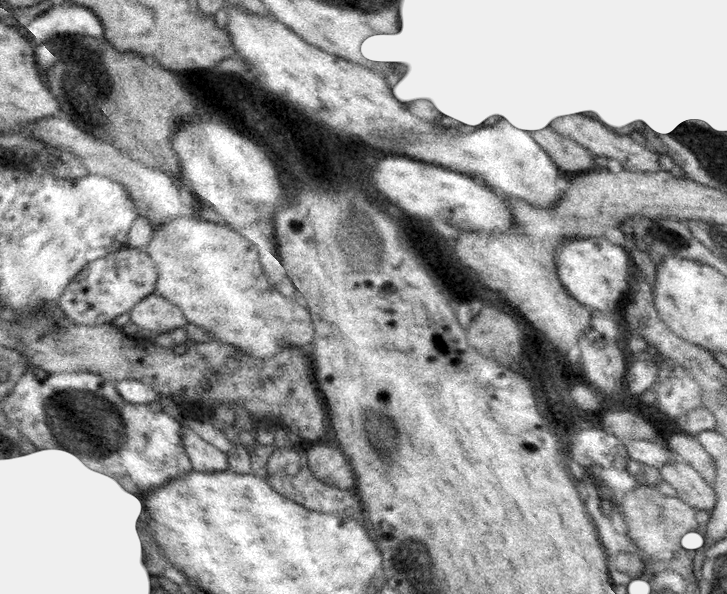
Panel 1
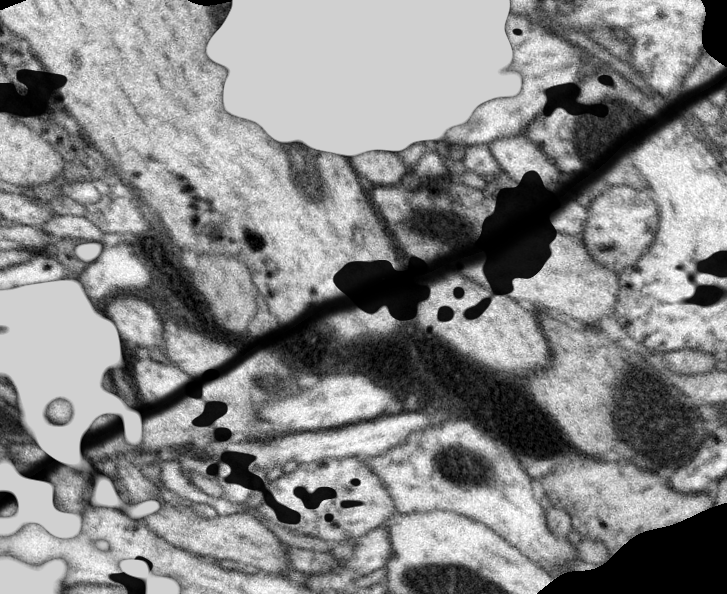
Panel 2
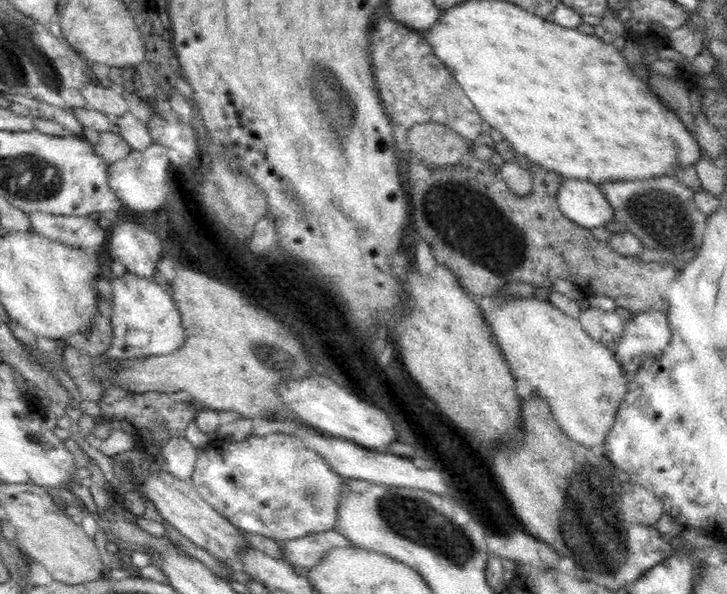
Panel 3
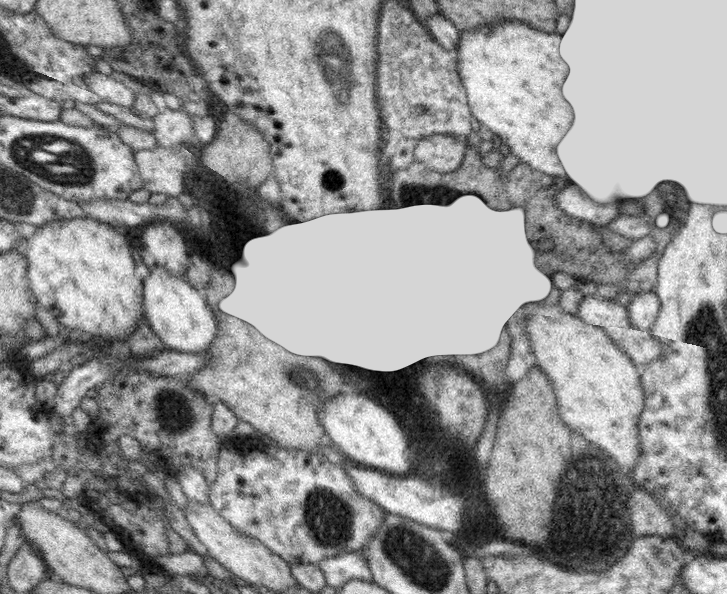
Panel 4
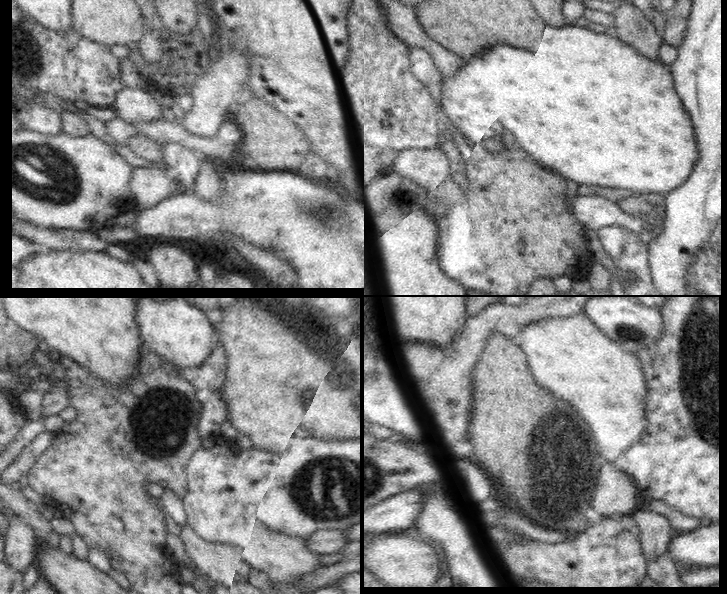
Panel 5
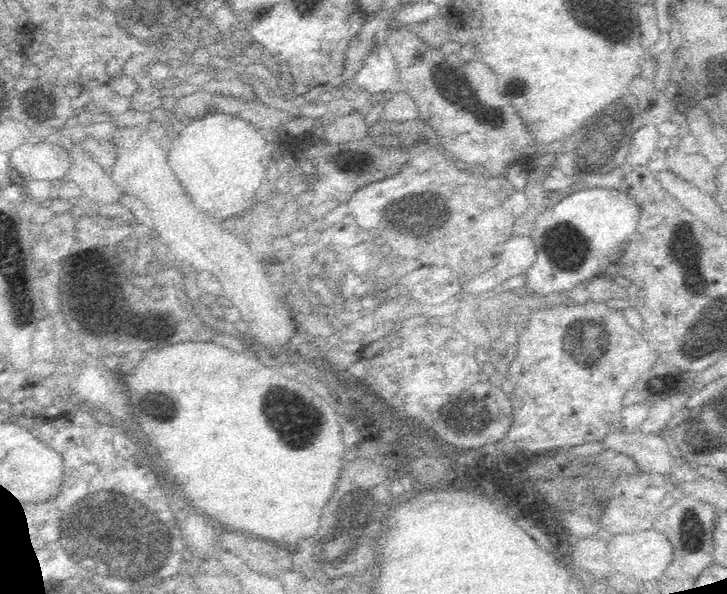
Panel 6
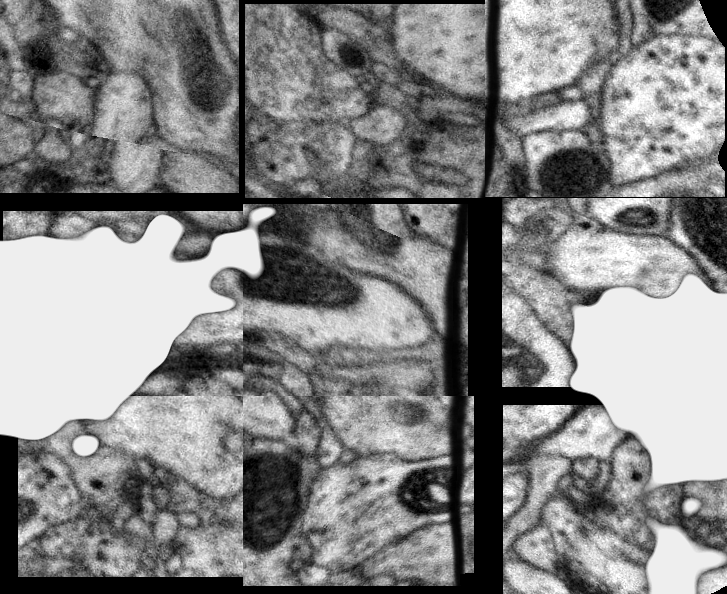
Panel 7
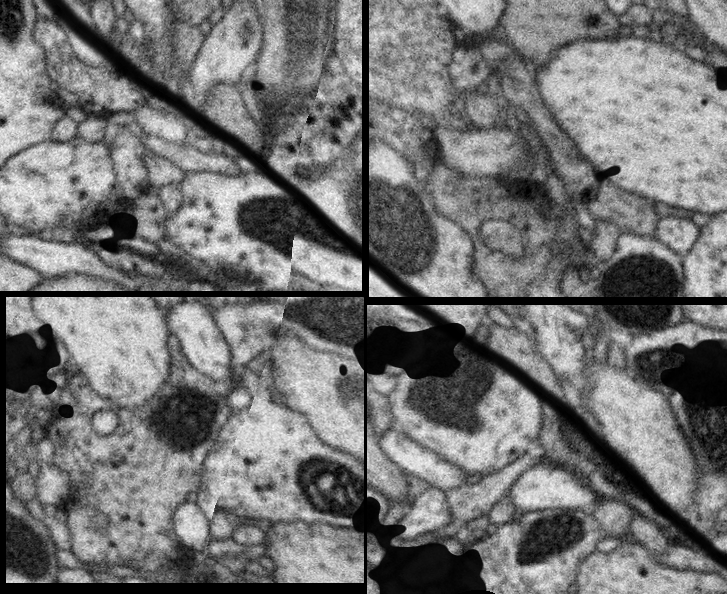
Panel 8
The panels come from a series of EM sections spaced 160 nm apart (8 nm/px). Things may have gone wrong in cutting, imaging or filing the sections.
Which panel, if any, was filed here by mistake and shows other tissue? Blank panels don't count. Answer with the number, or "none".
6

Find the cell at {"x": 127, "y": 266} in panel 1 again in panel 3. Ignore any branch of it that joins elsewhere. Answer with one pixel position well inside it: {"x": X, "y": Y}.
{"x": 645, "y": 336}

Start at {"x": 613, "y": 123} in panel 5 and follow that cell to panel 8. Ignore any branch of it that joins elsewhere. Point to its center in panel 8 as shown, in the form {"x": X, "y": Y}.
{"x": 667, "y": 126}

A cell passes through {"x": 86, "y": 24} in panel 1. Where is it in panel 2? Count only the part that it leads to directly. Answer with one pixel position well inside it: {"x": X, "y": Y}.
{"x": 723, "y": 452}

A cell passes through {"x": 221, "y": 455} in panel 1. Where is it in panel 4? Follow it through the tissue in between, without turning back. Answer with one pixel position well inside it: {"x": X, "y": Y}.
{"x": 581, "y": 200}

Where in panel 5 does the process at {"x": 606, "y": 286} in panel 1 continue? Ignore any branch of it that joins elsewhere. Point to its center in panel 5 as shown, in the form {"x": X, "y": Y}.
{"x": 174, "y": 330}

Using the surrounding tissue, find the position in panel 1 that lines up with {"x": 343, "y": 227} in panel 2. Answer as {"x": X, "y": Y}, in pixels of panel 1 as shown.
{"x": 372, "y": 403}

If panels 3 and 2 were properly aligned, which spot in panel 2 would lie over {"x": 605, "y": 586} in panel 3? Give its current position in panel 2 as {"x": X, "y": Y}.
{"x": 675, "y": 466}

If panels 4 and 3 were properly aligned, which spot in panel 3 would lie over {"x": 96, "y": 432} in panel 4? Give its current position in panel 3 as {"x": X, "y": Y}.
{"x": 88, "y": 439}

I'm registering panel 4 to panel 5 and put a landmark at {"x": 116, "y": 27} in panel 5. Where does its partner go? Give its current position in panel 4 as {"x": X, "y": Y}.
{"x": 92, "y": 26}

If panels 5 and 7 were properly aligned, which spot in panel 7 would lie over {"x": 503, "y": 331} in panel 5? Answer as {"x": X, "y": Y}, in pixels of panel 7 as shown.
{"x": 512, "y": 268}

